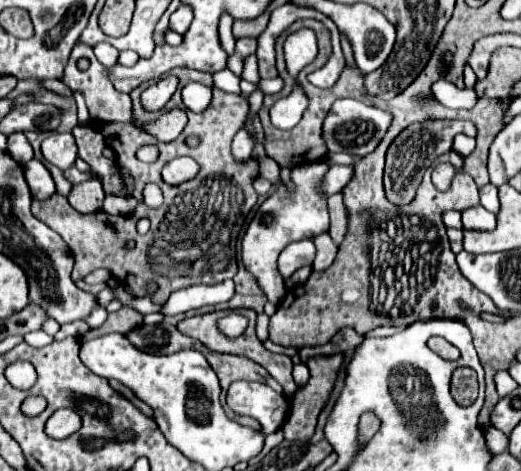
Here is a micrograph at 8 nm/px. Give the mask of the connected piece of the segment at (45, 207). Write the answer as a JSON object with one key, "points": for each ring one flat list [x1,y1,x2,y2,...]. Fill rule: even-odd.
{"points":[[213,88,213,100,211,100,211,106,209,106,209,108,207,108,207,110,205,110,205,112,201,112,201,114,195,114,195,112,191,112,191,110,189,110,189,108,185,108,185,114,187,114,187,116,189,116,189,122,187,122,187,126,185,126,185,130,183,130,183,132,181,132,181,136,179,136,179,138,175,138,175,140,173,140,173,142,167,142,167,144,163,144,163,142,157,142,157,140,155,140,155,138,153,138,153,136,151,136,151,134,147,134,147,132,145,132,145,130,143,130,143,128,141,128,141,120,135,120,135,122,127,122,127,124,99,124,99,130,101,130,101,132,103,132,103,136,105,136,105,140,107,140,107,144,109,144,109,148,113,148,113,152,115,152,115,156,117,156,117,164,119,164,119,166,121,166,121,172,123,172,123,170,129,170,129,172,131,172,131,174,133,174,133,178,135,178,135,188,133,188,133,196,135,196,135,198,137,198,137,200,139,200,139,204,137,204,137,208,135,208,132,212,132,214,130,215,125,215,125,217,120,216,120,215,110,215,106,212,104,212,103,210,100,210,99,212,95,212,95,214,81,214,81,212,77,212,77,210,75,210,75,208,73,208,73,206,71,206,71,204,69,204,69,202,67,202,67,196,61,196,61,194,55,194,55,196,53,196,53,198,49,198,49,200,45,200,45,202,37,202,37,200,33,200,33,206,31,206,31,210,33,210,33,216,35,216,35,218,37,218,37,220,41,220,41,222,45,222,45,224,47,224,47,226,49,226,49,228,51,228,51,230,57,230,57,234,59,234,59,236,61,236,61,238,63,238,63,240,65,240,65,242,67,242,67,246,69,246,69,250,71,250,71,254,73,254,73,258,75,258,75,266,73,266,73,274,71,274,71,278,73,278,73,280,75,280,75,282,77,282,77,280,79,280,79,278,85,278,85,276,87,276,87,274,89,274,89,272,93,272,93,270,97,270,97,268,107,268,107,270,109,270,109,272,111,272,111,274,113,274,113,276,115,276,115,278,117,278,117,280,119,280,119,282,123,282,123,284,127,284,127,286,129,286,129,288,131,288,131,290,133,290,133,294,135,294,135,296,145,296,145,294,147,294,147,286,149,286,149,282,155,282,155,284,157,284,157,290,155,290,155,292,153,292,153,294,151,294,151,300,153,300,153,304,165,304,165,302,167,302,167,298,169,298,169,294,171,294,171,292,175,292,175,290,181,290,181,288,187,288,187,286,195,286,195,284,217,284,217,282,223,282,223,280,227,280,227,278,233,278,233,276,235,276,235,274,237,274,237,270,239,270,239,266,237,266,237,242,239,242,239,240,237,240,237,238,239,238,239,234,241,234,241,228,243,228,243,224,245,224,245,216,247,216,247,214,249,214,249,212,251,212,251,208,253,208,253,206,255,206,255,204,257,204,257,192,255,192,255,190,253,190,253,180,255,180,255,176,257,176,257,170,255,170,255,166,257,166,257,164,255,164,255,160,249,160,249,162,247,162,247,164,237,164,237,162,235,162,235,160,233,160,233,156,231,156,231,140,233,140,233,136,235,136,235,134,237,134,237,132,239,132,239,130,241,130,241,128,243,128,243,122,245,122,245,118,247,118,247,112,249,112,249,104,247,102,247,100,245,100,245,98,243,98,243,96,241,96,241,94,229,94,229,92,223,92,223,90,217,90,217,88],[189,134,197,134,197,138,199,138,199,144,197,144,197,146,195,146,195,148,191,148,191,146,187,146,187,144,185,144,185,140,187,140,187,136,189,136],[143,144,155,144,155,146,159,146,159,150,161,150,161,156,159,156,159,160,157,160,157,162,155,162,155,164,143,164,143,162,139,162,139,160,137,160,137,156,135,156,135,152,137,152,137,148,139,148,139,146,143,146],[177,156,191,156,191,158,195,158,195,160,197,160,197,162,199,162,199,164,201,164,201,172,199,172,199,174,197,174,197,178,195,178,195,180,193,180,193,182,185,182,185,184,181,184,181,188,179,188,179,186,175,186,175,188,173,188,173,186,169,186,169,184,165,184,165,182,163,182,163,180,161,180,161,168,163,168,163,166,165,166,165,164,167,164,167,162,169,162,169,160,173,160,173,158,177,158],[147,182,153,182,153,184,157,184,157,186,159,186,159,188,161,188,161,190,163,190,163,200,165,200,165,202,163,202,163,206,159,206,159,208,155,208,155,210,151,210,151,208,147,208,147,204,143,204,143,188,145,188,145,184,147,184],[177,200,181,200,181,210,179,210,179,206,177,206,177,204,175,204,175,202,177,202],[171,206,177,206,177,208,175,208,175,220,179,220,179,222,181,222,181,224,175,224,175,234,171,234,171,232,173,232,173,230,171,230,171,228,169,228,169,230,167,230,167,218,165,218,165,216,167,216,167,212,169,212,169,210,171,210],[111,218,116,218,116,221,118,221,118,230,113,230,113,228,111,228,111,226,109,226,109,221,112,221],[141,218,149,218,149,222,151,222,151,230,149,230,149,232,147,232,147,234,145,234,145,236,141,236,141,234,137,234,137,230,135,230,135,224,137,224,137,222,139,222,139,220,141,220],[129,240,135,240,135,248,131,248,131,250,129,250,129,248,125,248,125,244,127,244,127,242,129,242]]}

